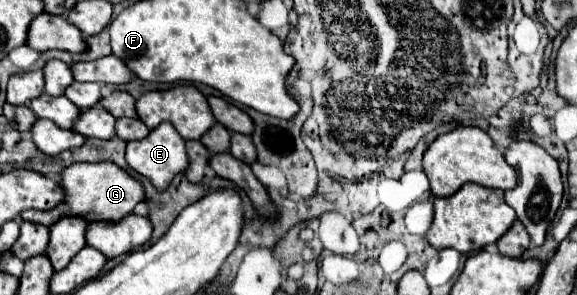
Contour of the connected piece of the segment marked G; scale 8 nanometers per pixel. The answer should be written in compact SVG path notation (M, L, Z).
M75 162L63 170L61 186L65 190L65 202L51 210L27 210L21 214L23 220L39 222L45 226L55 224L63 216L79 214L87 220L119 220L125 218L135 210L139 202L145 202L145 188L139 180L135 180L127 170L119 168L115 162L99 162L99 164L87 164L87 162Z

